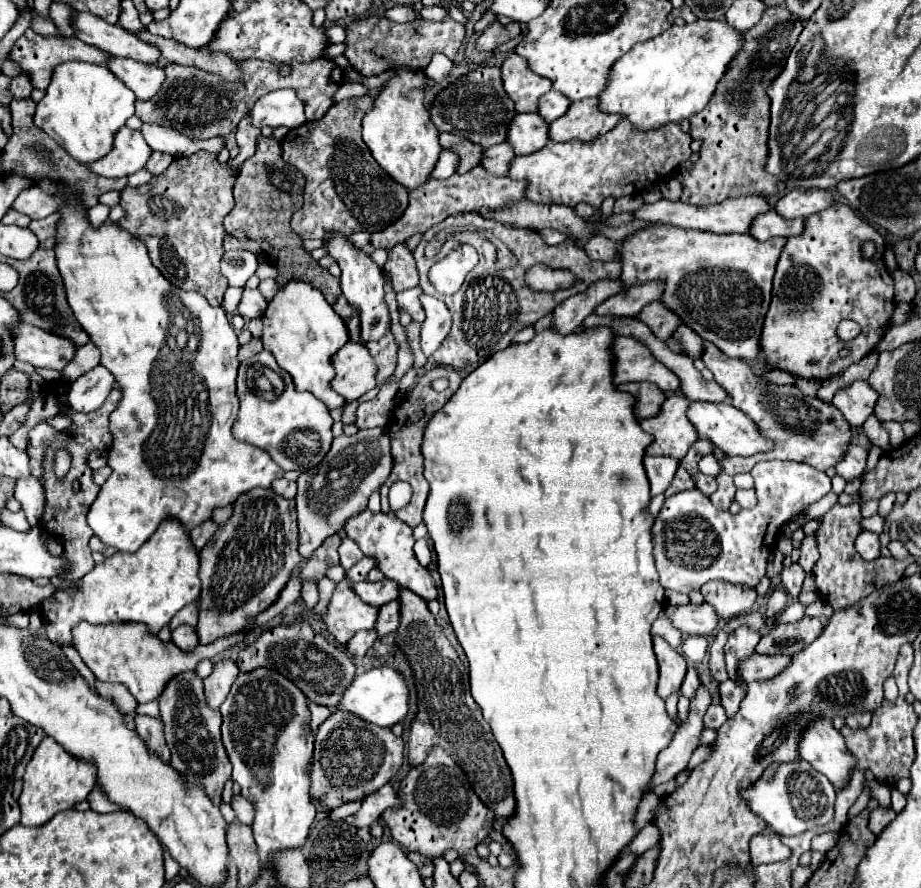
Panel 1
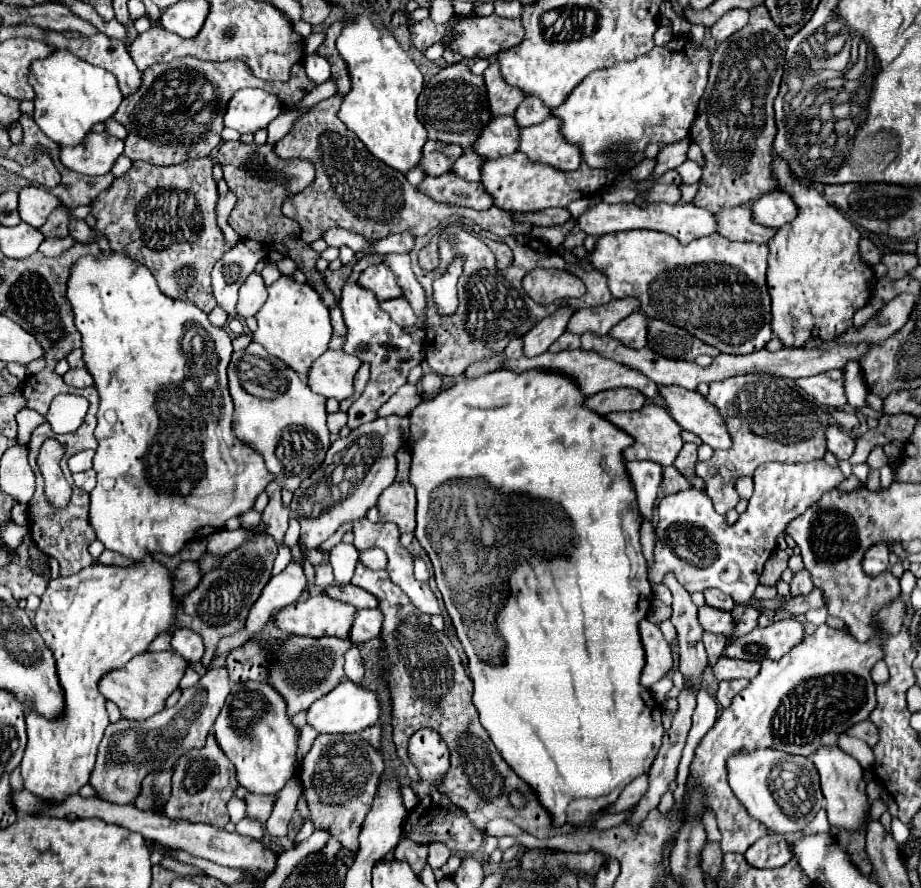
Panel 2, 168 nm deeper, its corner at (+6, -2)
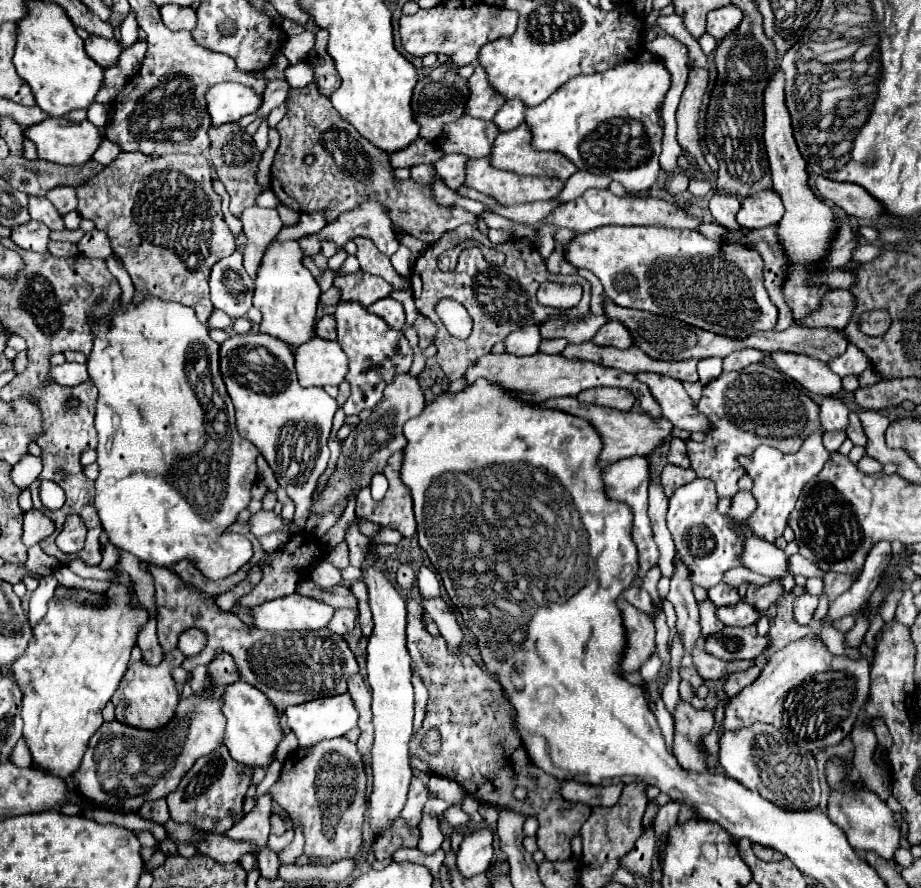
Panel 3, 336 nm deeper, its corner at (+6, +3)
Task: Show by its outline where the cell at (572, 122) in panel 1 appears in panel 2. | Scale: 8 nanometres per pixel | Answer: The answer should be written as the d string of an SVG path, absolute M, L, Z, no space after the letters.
M548 117L544 123L520 131L520 151L532 161L552 165L562 171L574 171L582 163L580 147L568 143L560 131L560 119Z

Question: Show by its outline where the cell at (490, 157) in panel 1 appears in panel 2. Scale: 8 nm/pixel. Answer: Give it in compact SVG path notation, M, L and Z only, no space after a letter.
M466 149L464 155L456 161L454 165L454 173L458 173L460 177L464 177L466 181L480 181L480 169L484 165L484 157L478 155L478 153L472 153L472 149Z

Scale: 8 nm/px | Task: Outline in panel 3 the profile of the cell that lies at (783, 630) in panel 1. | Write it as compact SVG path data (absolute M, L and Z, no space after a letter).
M724 626L720 632L704 640L704 650L720 660L754 660L764 652L766 644L766 636L758 636L756 626Z

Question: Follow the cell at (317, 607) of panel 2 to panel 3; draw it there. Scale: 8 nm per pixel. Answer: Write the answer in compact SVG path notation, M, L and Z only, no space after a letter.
M292 594L254 606L254 628L280 632L280 630L320 630L332 618L334 608L318 600Z

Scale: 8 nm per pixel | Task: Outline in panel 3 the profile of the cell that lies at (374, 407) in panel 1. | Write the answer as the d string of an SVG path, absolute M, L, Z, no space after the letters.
M338 304L334 318L338 326L338 344L348 356L346 380L350 382L350 398L342 408L346 416L352 416L362 410L372 410L380 402L386 384L392 382L392 376L410 370L412 348L400 330L388 328L384 320L372 316L360 304Z

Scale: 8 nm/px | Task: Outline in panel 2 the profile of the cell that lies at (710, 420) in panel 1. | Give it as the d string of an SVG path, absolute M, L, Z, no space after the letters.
M660 387L660 395L682 429L698 435L712 449L732 449L732 437L720 411L698 391Z

